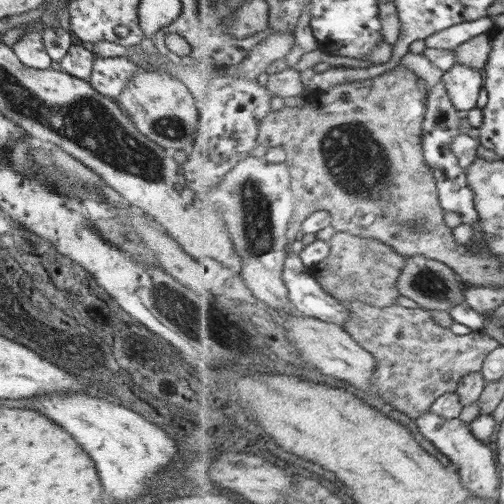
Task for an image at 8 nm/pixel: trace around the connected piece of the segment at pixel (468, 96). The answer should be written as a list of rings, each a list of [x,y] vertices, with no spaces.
[[[458,63],[443,76],[443,82],[460,112],[475,110],[485,87],[486,73],[474,66]]]

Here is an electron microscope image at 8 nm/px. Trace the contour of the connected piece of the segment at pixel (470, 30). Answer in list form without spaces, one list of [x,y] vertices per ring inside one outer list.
[[[492,16],[456,24],[426,40],[428,48],[457,49],[465,42],[491,31],[496,25]]]

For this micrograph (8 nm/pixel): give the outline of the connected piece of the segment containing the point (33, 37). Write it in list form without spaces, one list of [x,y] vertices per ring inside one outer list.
[[[38,23],[26,27],[25,33],[11,47],[22,64],[38,70],[50,67],[52,59],[45,49],[43,28]]]

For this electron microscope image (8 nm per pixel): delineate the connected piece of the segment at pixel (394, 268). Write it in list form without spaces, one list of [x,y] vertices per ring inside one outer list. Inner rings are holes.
[[[339,231],[332,238],[333,250],[331,256],[317,264],[315,277],[321,282],[321,285],[334,297],[342,301],[353,301],[358,299],[365,303],[377,307],[389,307],[396,305],[396,300],[402,296],[399,289],[399,278],[403,275],[408,259],[405,255],[399,254],[393,246],[381,241],[377,237],[360,237],[354,233]]]

